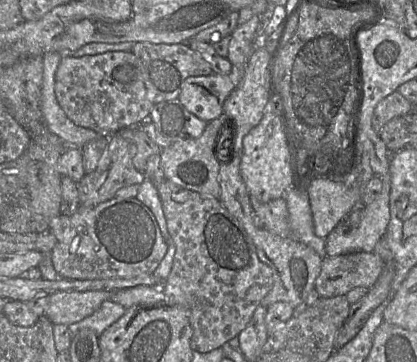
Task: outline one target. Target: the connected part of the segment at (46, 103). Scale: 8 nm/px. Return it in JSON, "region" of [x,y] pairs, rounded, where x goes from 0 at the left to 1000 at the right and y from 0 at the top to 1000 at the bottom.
{"region":[[[115,144],[103,152],[103,229],[96,304],[115,359],[146,381],[161,403],[197,409],[209,392],[240,373],[213,354],[182,345],[156,315],[132,262],[132,207],[149,149]]]}

